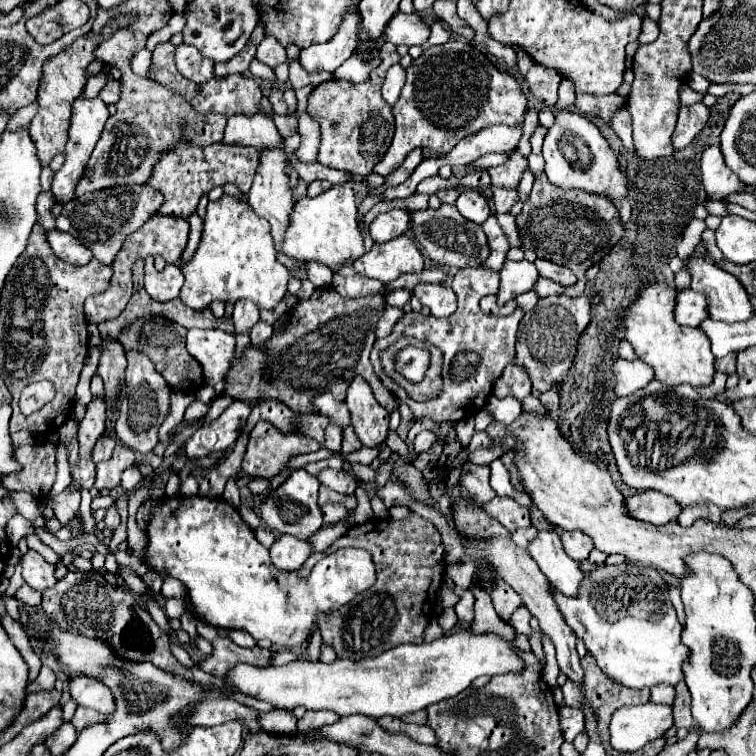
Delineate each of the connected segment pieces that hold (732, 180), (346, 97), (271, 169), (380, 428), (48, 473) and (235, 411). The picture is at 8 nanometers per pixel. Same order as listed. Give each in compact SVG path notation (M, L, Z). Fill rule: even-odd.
M708 146L702 152L700 170L702 170L702 184L708 192L708 196L712 196L714 200L720 200L722 196L744 188L742 182L738 180L738 176L724 164L720 146Z
M386 42L380 49L382 64L370 72L368 80L354 84L348 80L328 80L318 84L308 98L308 112L322 126L322 144L318 152L318 162L328 168L346 170L352 174L370 174L372 168L384 158L392 136L394 136L394 116L388 104L380 96L380 84L384 72L400 60L396 46Z
M264 148L264 152L260 150L260 166L256 168L256 178L252 182L252 188L248 192L248 204L252 206L252 210L266 218L272 226L272 236L274 236L274 242L276 242L276 248L278 248L278 260L286 266L286 268L292 268L292 266L300 266L300 268L306 268L304 262L298 262L298 260L292 260L288 256L284 256L280 252L280 240L284 238L284 232L288 228L288 216L292 212L292 190L290 190L290 182L288 182L288 174L286 174L286 164L288 164L288 158L286 158L286 152L284 148Z
M360 376L352 380L346 396L346 406L352 416L352 426L364 446L382 446L388 436L388 412L376 404L372 388Z
M49 443L22 445L16 448L16 460L24 466L22 472L6 476L2 486L8 490L30 492L36 500L48 498L56 478L56 448Z
M232 402L214 422L196 430L196 434L186 442L186 456L202 458L230 448L242 434L250 412L250 406L244 402Z

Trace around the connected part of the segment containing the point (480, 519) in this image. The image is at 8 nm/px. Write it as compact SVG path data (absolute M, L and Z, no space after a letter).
M464 464L462 478L460 478L460 496L452 504L452 516L458 528L464 528L468 536L510 536L510 532L492 516L484 512L484 504L488 504L496 492L490 488L490 466L476 466L476 464Z

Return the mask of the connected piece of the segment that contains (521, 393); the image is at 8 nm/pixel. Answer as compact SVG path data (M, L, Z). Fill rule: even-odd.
M510 362L508 368L504 368L500 380L494 384L492 394L498 398L516 396L518 400L522 400L524 396L530 394L530 390L532 390L532 386L530 386L530 380L528 380L528 374L524 372L524 368L516 362Z

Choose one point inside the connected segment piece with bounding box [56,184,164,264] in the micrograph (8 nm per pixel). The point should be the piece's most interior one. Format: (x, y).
(101, 220)

